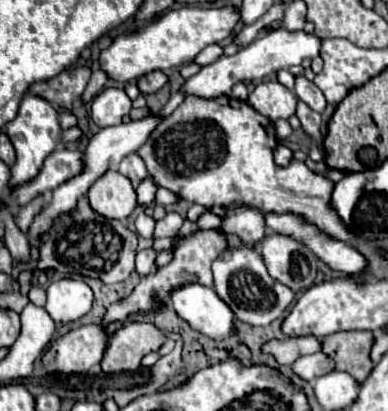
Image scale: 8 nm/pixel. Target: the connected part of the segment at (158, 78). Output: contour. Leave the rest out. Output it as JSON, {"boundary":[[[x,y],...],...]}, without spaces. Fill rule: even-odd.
{"boundary":[[[160,70],[148,72],[148,74],[144,74],[144,76],[138,78],[138,90],[140,90],[142,94],[158,92],[166,82],[168,82],[168,76],[166,76],[164,72],[160,72]]]}

